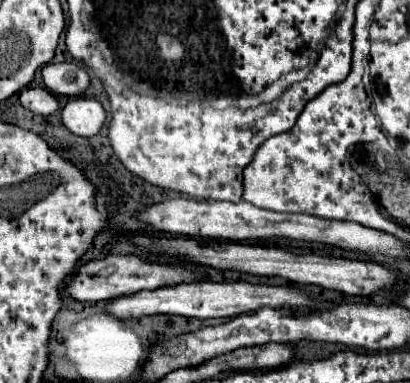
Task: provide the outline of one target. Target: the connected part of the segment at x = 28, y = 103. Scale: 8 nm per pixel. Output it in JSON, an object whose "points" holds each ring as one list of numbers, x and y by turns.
{"points":[[34,87,34,89,22,89,20,91,20,103,24,109,36,113,36,115,52,115,54,111,58,111,58,101,56,97,42,87]]}

